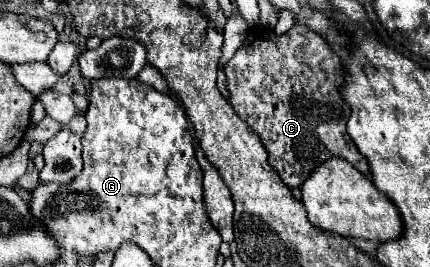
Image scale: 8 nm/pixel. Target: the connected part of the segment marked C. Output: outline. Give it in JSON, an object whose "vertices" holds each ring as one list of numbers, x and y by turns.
{"vertices":[[294,24,292,30,282,36,276,36,272,28,264,26,248,30,244,44,236,50,234,58,228,60,226,66,226,88,230,94,230,106,262,138,262,144,268,150,270,166,290,188,298,188,316,166,330,158,344,158,360,172,370,172,366,158,358,152,358,148,346,134,346,116,350,116,350,110,338,94,338,86,342,84,344,78,338,54,326,44,326,40,322,40,322,36,298,24]]}

